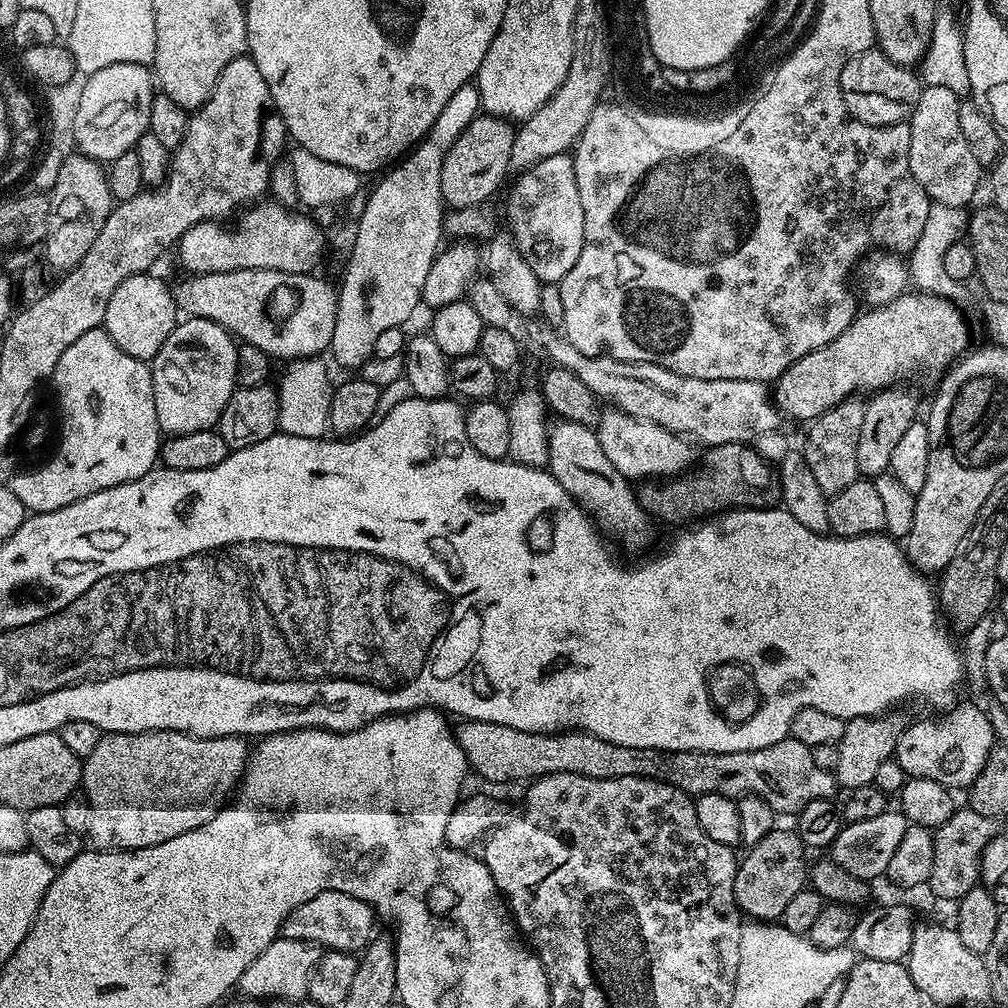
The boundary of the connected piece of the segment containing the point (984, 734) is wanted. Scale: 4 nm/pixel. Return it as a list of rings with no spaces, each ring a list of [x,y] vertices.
[[[960,704],[950,709],[941,720],[909,723],[896,740],[894,759],[902,766],[905,777],[930,778],[950,790],[964,790],[978,778],[993,747],[994,737],[987,711],[976,704]]]

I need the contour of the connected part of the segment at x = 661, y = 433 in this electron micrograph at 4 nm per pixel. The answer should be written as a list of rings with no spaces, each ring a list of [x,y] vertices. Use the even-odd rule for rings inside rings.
[[[619,410],[607,411],[602,413],[600,421],[594,424],[596,440],[606,458],[610,458],[616,469],[629,480],[640,482],[645,478],[679,476],[693,463],[692,444],[683,435],[677,435],[652,421],[639,420]]]

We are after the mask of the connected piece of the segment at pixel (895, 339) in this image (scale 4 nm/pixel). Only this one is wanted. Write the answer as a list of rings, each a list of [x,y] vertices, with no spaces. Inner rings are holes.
[[[905,290],[890,302],[861,311],[834,342],[798,358],[775,380],[776,408],[787,419],[811,422],[843,400],[864,394],[860,392],[875,394],[915,372],[947,372],[970,348],[968,324],[956,307],[947,296]]]

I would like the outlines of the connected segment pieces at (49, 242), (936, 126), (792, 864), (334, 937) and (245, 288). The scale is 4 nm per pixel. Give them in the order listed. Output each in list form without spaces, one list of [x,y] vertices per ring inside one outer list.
[[[68,154],[63,158],[65,160],[61,162],[56,181],[52,184],[52,193],[48,192],[46,196],[49,204],[48,231],[42,245],[42,252],[48,255],[47,267],[52,267],[56,274],[80,265],[86,250],[94,246],[94,238],[98,238],[102,222],[106,222],[114,207],[108,174],[101,161],[83,154]]]
[[[924,86],[907,121],[910,130],[910,174],[929,200],[942,206],[967,209],[980,188],[982,165],[974,158],[958,127],[961,97],[943,86]]]
[[[783,826],[773,828],[762,842],[751,845],[748,852],[736,865],[734,878],[734,898],[737,909],[745,917],[756,922],[779,921],[782,910],[794,898],[794,894],[805,891],[806,881],[810,876],[810,868],[804,865],[806,849],[795,831],[788,832]]]
[[[323,892],[310,898],[310,902],[302,902],[298,910],[284,919],[282,936],[285,940],[301,940],[324,950],[355,953],[373,939],[372,920],[374,910],[366,902],[345,892]]]
[[[245,268],[230,270],[229,272],[215,272],[214,274],[206,274],[205,276],[192,274],[187,278],[184,278],[188,280],[182,281],[178,286],[175,285],[174,295],[176,297],[177,309],[179,309],[185,317],[201,316],[207,320],[218,322],[225,330],[227,330],[227,332],[232,333],[237,341],[258,346],[258,350],[262,350],[268,357],[275,358],[277,361],[280,359],[282,360],[281,362],[289,362],[304,357],[319,357],[322,354],[320,352],[327,353],[332,346],[332,339],[334,338],[334,322],[336,321],[336,297],[338,292],[333,285],[331,288],[322,277],[316,275],[320,274],[283,272],[282,270],[246,270]]]

